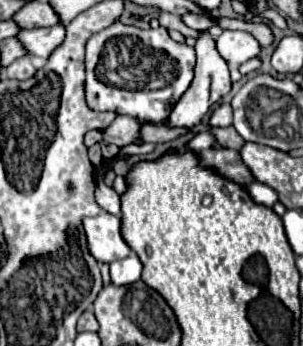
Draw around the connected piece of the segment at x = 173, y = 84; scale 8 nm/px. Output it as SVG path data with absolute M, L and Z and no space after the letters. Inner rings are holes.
M117 20L87 40L87 104L97 112L117 112L143 124L149 122L153 126L163 126L171 114L171 108L179 102L179 96L183 96L183 92L191 86L193 68L195 50L187 44L171 40L163 26L153 30Z

